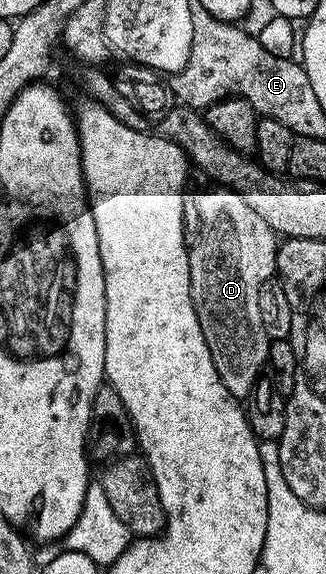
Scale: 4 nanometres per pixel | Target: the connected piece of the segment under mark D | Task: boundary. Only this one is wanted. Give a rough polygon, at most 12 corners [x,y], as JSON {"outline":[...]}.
{"outline":[[241,194],[196,200],[190,286],[210,358],[247,398],[268,363],[258,290],[278,236]]}

